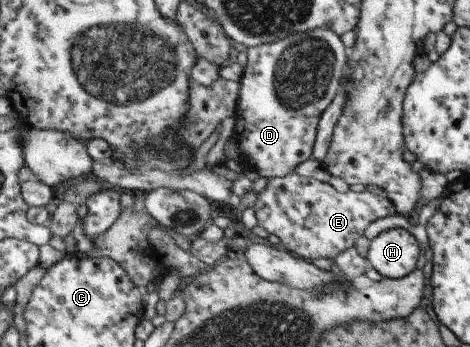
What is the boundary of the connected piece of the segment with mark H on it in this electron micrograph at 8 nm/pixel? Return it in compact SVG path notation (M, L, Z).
M393 228L372 239L367 260L379 275L395 279L413 271L417 255L417 241L405 229Z

